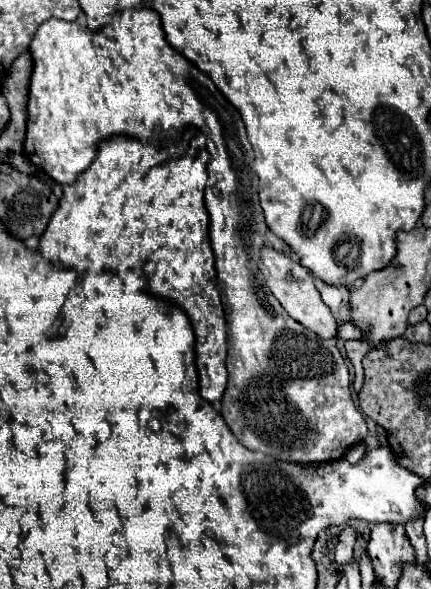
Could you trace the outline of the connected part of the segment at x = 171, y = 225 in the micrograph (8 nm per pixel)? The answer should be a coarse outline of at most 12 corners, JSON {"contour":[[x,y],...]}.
{"contour":[[199,130],[115,136],[39,240],[55,266],[143,266],[197,334],[199,394],[227,332]]}

